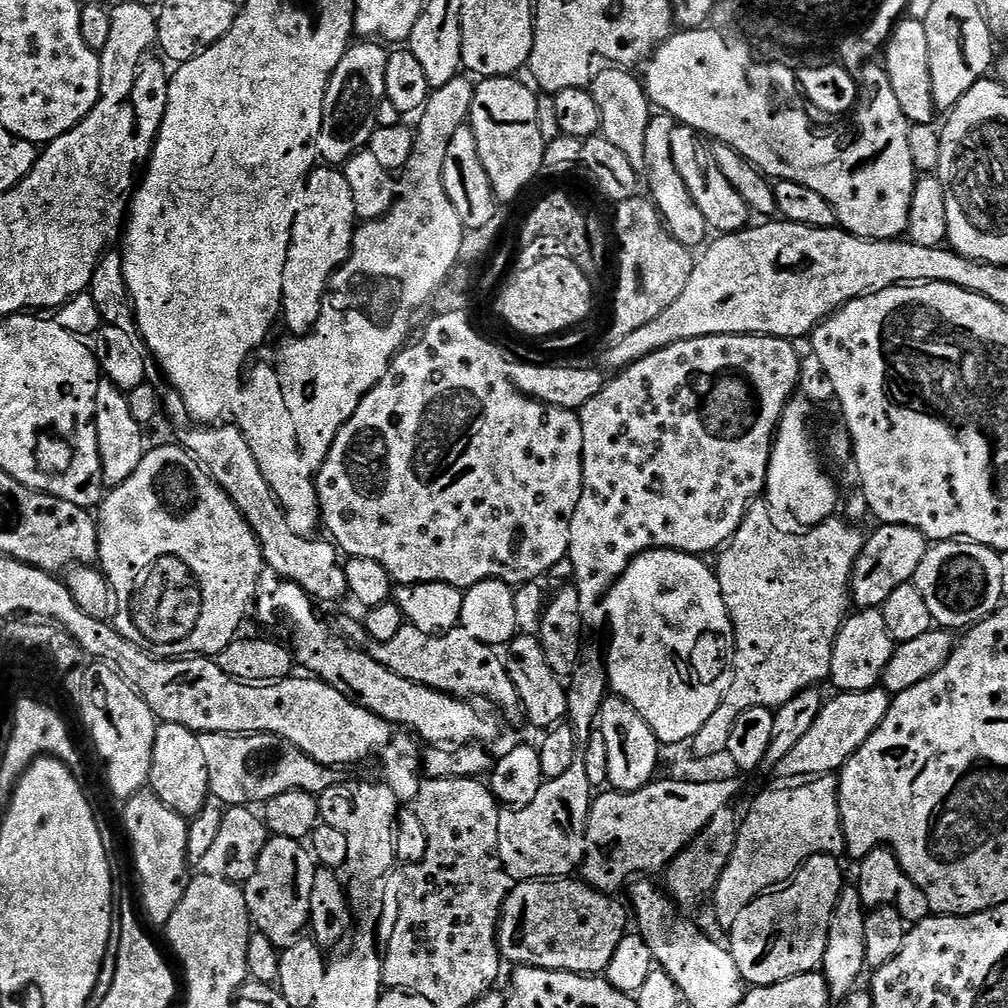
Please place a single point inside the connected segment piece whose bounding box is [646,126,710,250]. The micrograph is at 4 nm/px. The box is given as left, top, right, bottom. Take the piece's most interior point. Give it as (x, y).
(684, 220)

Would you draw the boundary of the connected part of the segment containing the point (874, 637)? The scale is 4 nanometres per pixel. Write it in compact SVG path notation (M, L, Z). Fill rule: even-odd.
M879 607L856 610L845 619L840 632L834 642L834 654L832 655L832 674L830 684L836 687L837 693L841 692L861 692L877 687L884 679L884 671L888 668L888 663L892 657L894 641L891 633L888 632L886 618Z

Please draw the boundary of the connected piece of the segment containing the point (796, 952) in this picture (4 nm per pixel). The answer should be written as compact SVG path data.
M827 852L811 856L809 860L804 861L804 865L790 882L785 883L779 890L765 892L757 900L750 902L750 906L746 906L742 914L738 914L738 918L730 926L732 932L730 947L745 985L757 988L770 986L786 978L794 978L798 974L815 972L823 965L832 919L846 887L844 872L836 860L839 859Z

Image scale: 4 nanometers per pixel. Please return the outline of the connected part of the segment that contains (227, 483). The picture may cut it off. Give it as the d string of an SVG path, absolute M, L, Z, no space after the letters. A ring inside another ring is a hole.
M192 426L192 429L182 433L178 440L187 452L195 456L198 463L207 468L208 475L218 482L218 486L246 518L258 538L265 565L281 579L299 585L313 601L325 600L326 603L332 604L343 596L347 597L349 591L344 564L335 543L327 539L324 541L299 536L297 532L290 530L290 522L284 517L280 503L270 490L266 478L262 478L262 470L258 470L258 462L239 427L220 427L224 426Z

